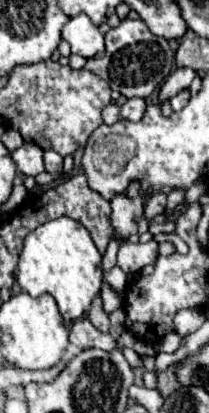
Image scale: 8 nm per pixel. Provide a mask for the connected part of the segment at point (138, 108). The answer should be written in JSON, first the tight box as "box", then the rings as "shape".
{"box":[122,98,146,122],"shape":[[[130,98],[124,106],[122,106],[122,118],[138,122],[146,112],[146,100],[144,98]]]}

